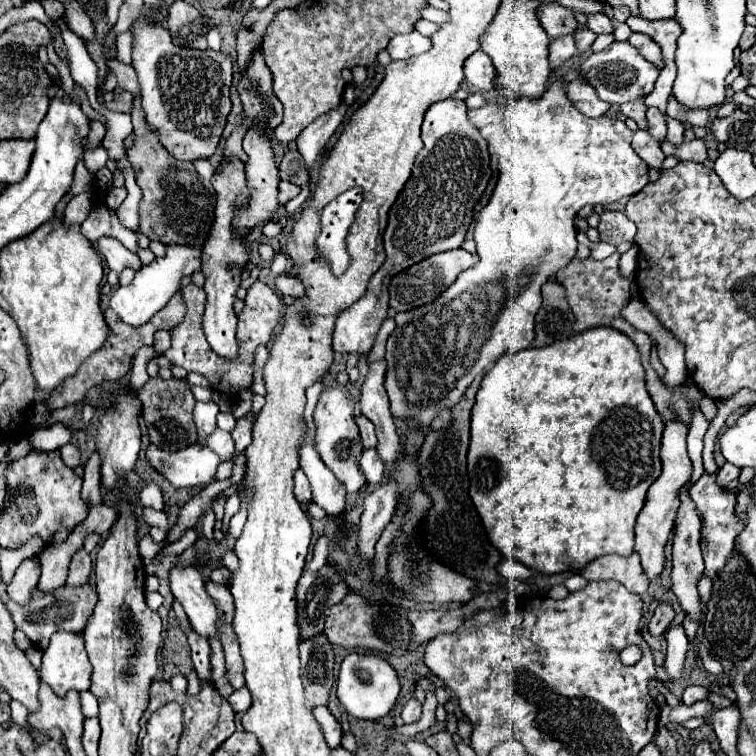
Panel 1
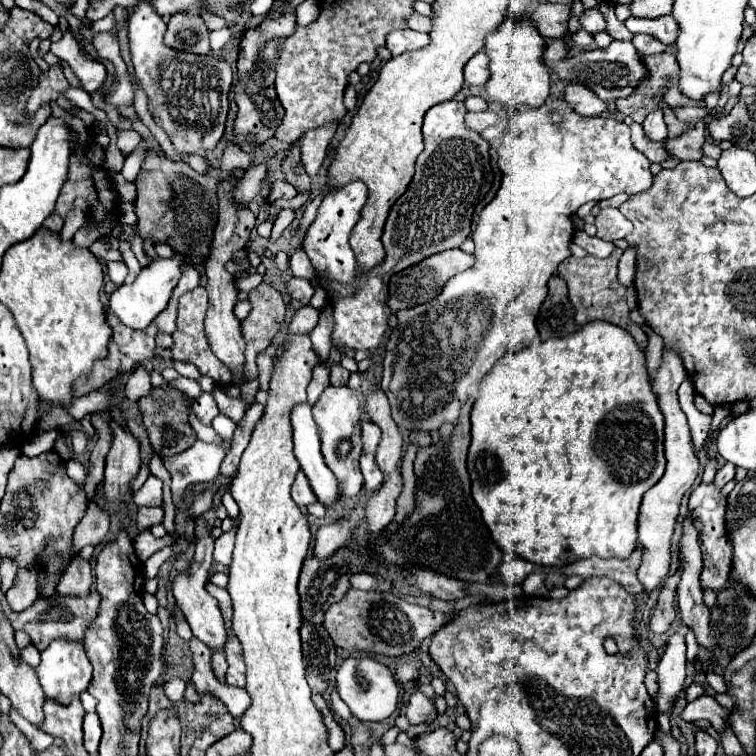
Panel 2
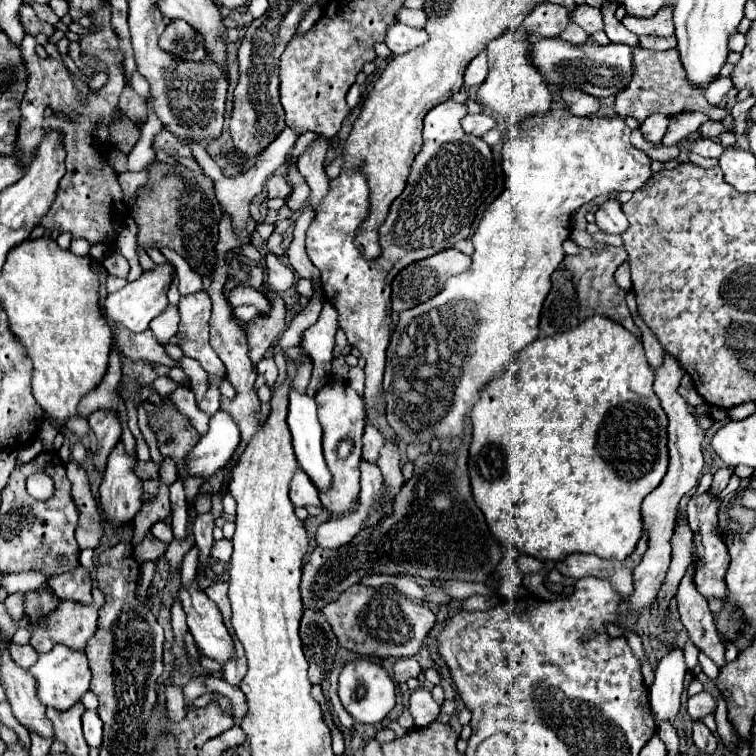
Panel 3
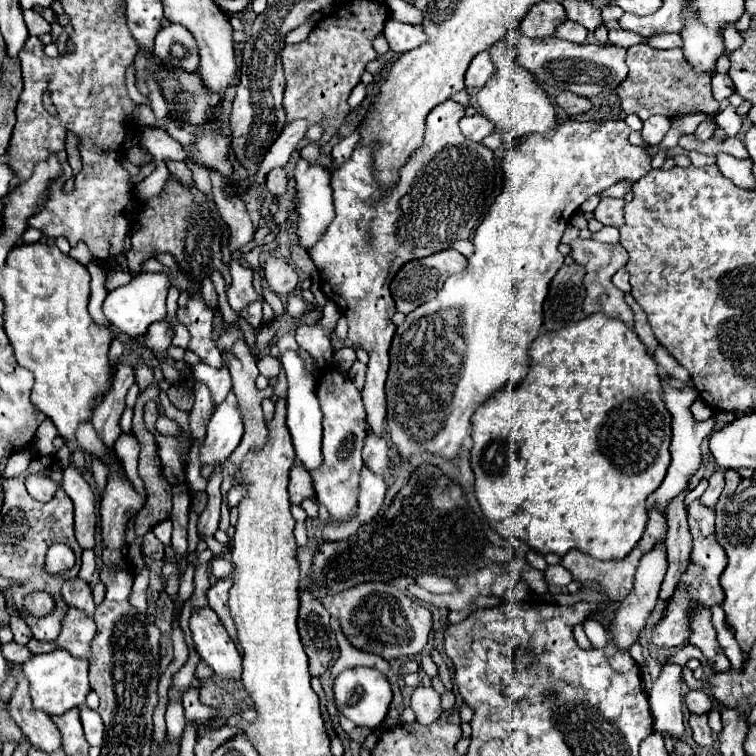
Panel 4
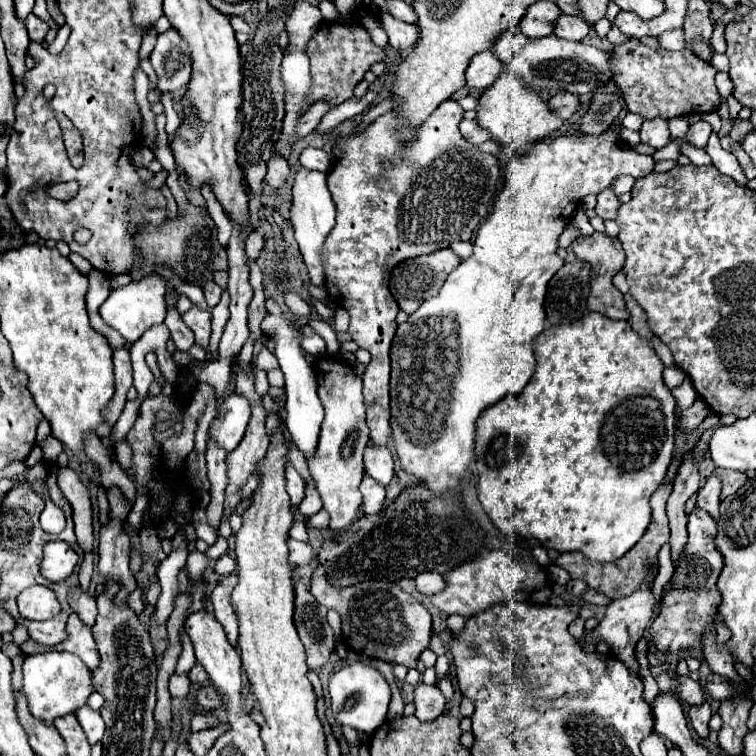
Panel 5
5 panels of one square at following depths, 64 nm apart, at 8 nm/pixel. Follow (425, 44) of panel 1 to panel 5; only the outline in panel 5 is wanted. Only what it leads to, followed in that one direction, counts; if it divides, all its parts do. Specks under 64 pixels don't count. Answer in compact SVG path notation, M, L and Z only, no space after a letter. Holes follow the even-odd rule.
M382 14L380 22L388 34L390 46L396 50L410 50L420 38L420 28L416 24L400 22L400 20L392 18L390 14Z

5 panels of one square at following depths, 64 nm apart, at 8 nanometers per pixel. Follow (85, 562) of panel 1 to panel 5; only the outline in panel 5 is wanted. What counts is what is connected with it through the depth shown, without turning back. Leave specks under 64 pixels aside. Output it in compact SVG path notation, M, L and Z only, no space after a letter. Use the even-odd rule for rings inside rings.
M72 586L68 590L68 604L70 608L80 616L80 620L88 626L94 624L96 620L96 600L88 592L82 592L80 586Z

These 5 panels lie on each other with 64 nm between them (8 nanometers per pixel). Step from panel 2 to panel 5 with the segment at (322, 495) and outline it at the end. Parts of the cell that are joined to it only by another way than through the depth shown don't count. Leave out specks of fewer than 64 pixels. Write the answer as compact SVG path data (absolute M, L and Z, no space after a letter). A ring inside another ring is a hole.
M266 316L262 322L262 332L270 340L276 342L276 358L280 362L280 368L286 378L286 404L284 404L284 424L290 432L292 444L304 454L308 460L316 454L318 436L320 436L320 424L324 420L324 410L316 394L316 376L312 366L304 358L304 350L300 346L300 330L284 316Z

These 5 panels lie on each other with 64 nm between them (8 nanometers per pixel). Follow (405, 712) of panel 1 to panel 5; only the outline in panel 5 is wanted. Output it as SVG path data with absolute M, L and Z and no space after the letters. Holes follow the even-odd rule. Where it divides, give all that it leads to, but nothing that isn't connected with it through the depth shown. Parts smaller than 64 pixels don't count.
M418 682L414 690L414 706L416 706L416 718L420 722L432 722L444 714L446 700L436 686L426 686Z

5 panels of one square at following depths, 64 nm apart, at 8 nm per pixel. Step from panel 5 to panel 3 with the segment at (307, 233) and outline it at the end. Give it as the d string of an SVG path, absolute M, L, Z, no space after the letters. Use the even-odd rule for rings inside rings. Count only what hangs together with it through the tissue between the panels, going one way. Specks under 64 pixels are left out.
M320 134L310 142L310 146L300 154L298 168L300 174L306 178L310 186L310 200L308 204L320 206L322 198L328 194L328 176L324 172L324 156L328 150L328 140L324 140Z

